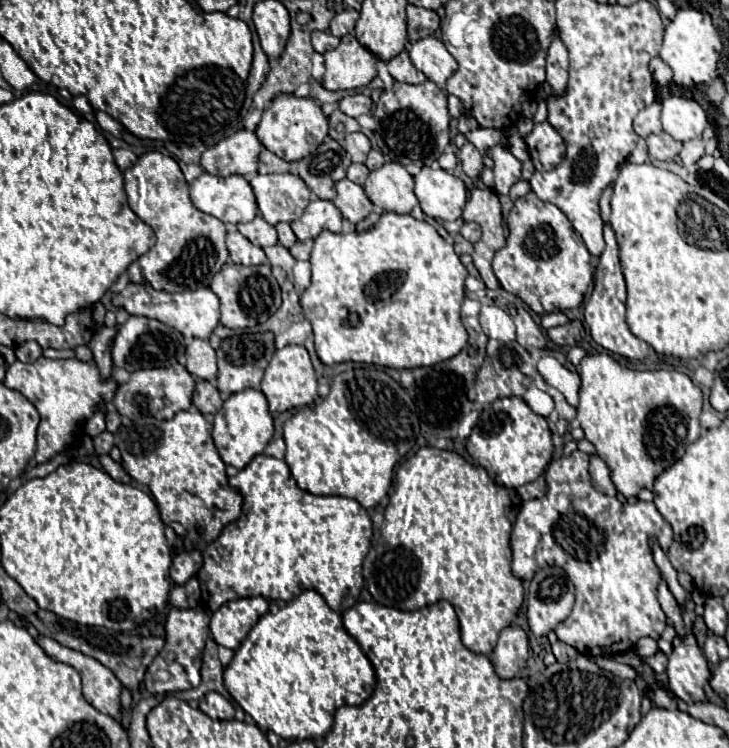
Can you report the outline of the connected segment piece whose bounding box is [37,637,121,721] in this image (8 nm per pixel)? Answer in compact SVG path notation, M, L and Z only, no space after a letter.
M39 637L37 643L47 651L49 657L53 657L55 661L63 661L79 671L83 679L83 695L97 711L121 721L121 685L111 669L99 665L99 661L95 661L93 657L59 645L55 639Z

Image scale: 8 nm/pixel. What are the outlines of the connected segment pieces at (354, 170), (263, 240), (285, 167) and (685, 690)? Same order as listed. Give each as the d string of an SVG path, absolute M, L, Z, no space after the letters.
M353 163L349 169L347 169L347 179L351 179L353 183L357 185L363 185L365 179L369 175L369 169L363 165L363 163Z
M257 215L257 217L255 217L253 221L249 221L249 223L237 225L237 229L239 229L253 245L267 247L267 245L275 245L275 243L277 243L275 227L269 225L261 215Z
M263 149L259 155L259 173L289 173L291 171L291 163L283 161L281 157L277 157L275 153Z
M687 635L671 653L667 665L667 687L681 701L693 705L707 701L703 691L711 673L707 669L707 659L699 649L693 635Z

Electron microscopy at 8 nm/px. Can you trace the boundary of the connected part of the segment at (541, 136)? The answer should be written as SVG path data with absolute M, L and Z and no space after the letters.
M547 121L537 123L531 135L525 137L525 143L529 147L529 153L537 171L551 171L563 159L565 141Z

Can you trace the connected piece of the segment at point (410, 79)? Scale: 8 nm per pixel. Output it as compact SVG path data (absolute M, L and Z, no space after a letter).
M401 51L393 59L389 59L387 67L389 67L389 73L393 75L393 79L397 79L401 83L423 83L423 81L427 81L427 77L413 67L407 51Z

